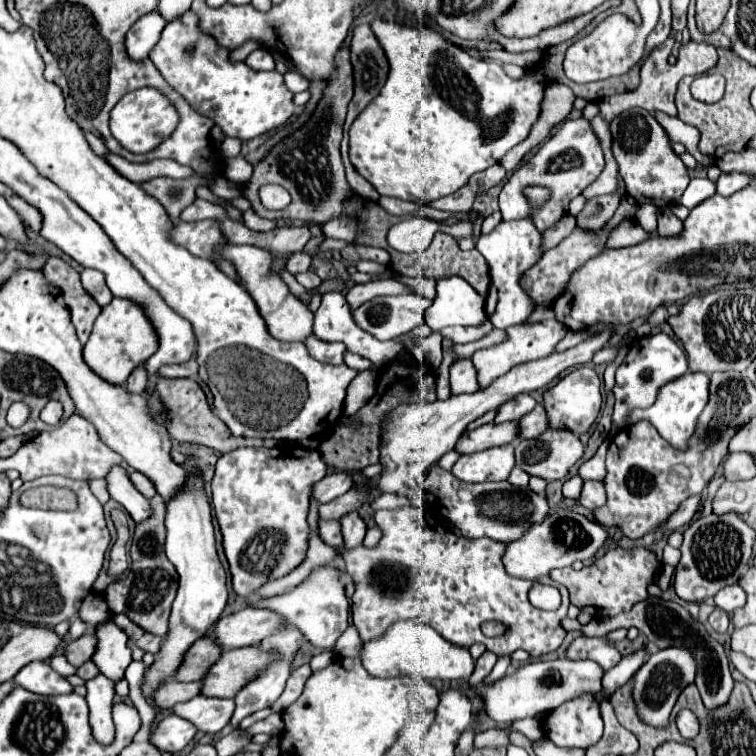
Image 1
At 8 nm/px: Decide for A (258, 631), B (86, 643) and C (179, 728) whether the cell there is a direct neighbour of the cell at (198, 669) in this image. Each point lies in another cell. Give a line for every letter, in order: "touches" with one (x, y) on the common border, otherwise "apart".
A: touches (215, 643)
B: apart
C: apart

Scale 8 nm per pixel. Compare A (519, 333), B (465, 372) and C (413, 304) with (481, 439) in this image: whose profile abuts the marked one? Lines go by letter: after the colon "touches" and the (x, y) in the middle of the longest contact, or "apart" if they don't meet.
A: apart
B: apart
C: apart

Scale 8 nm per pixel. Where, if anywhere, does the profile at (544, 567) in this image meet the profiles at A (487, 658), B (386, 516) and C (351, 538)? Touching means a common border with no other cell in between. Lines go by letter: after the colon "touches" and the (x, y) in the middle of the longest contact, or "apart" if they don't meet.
A: apart
B: touches (504, 566)
C: apart

